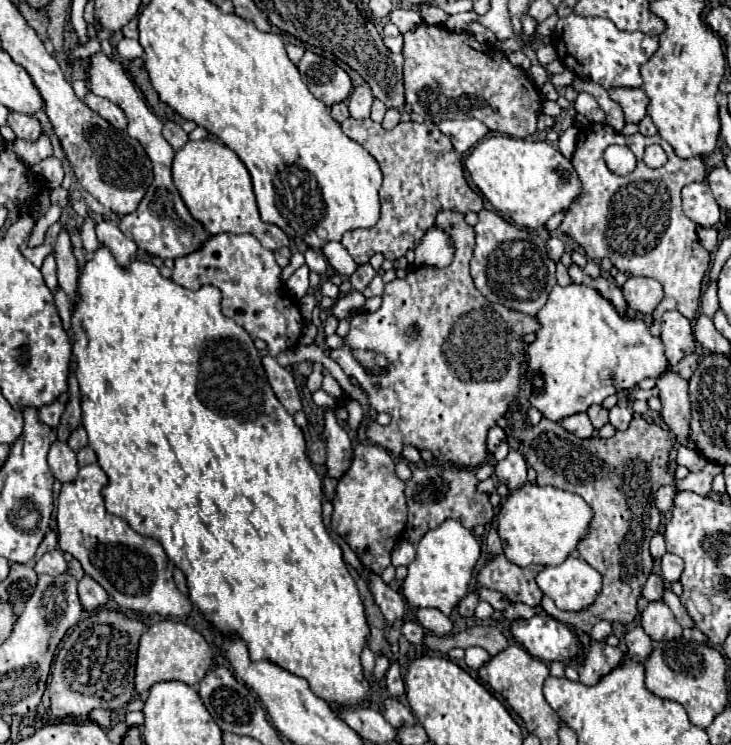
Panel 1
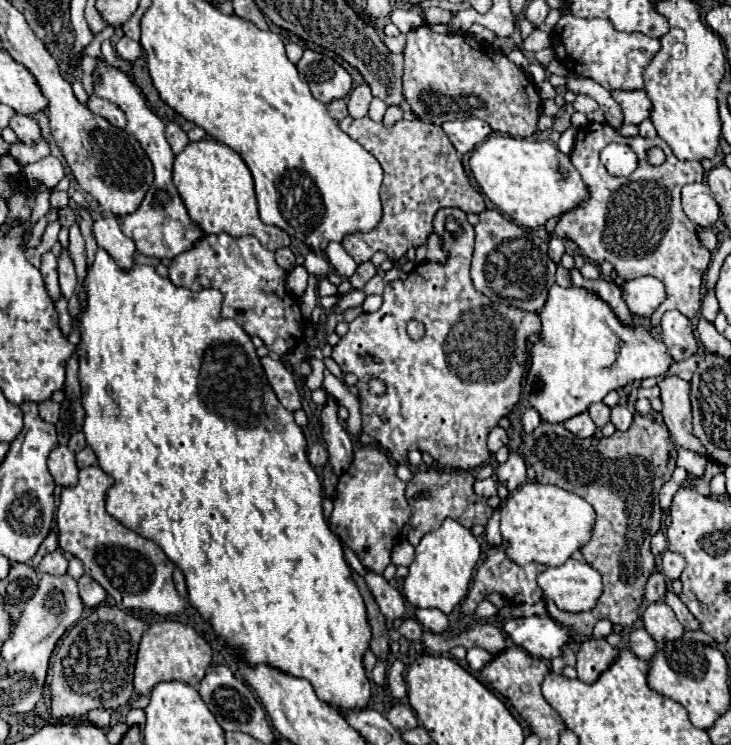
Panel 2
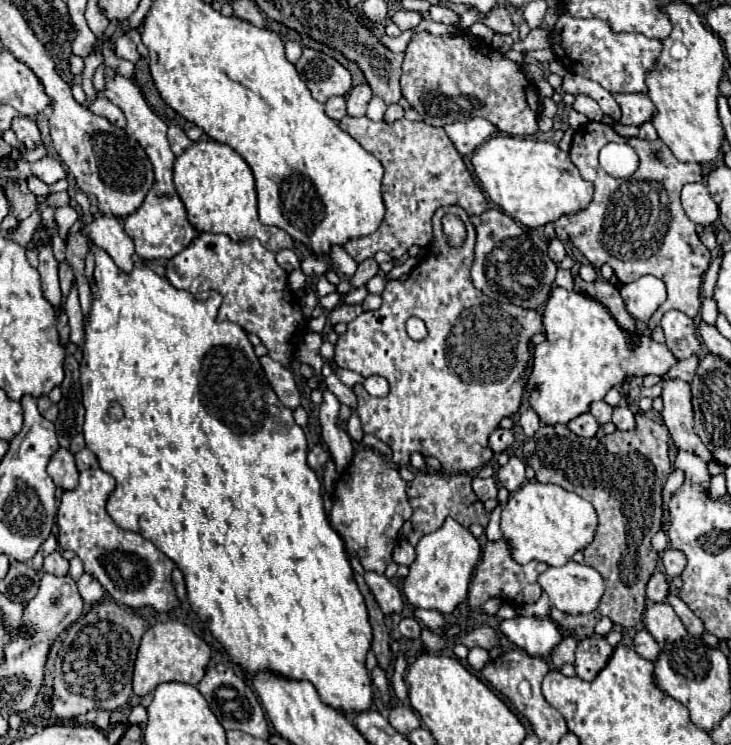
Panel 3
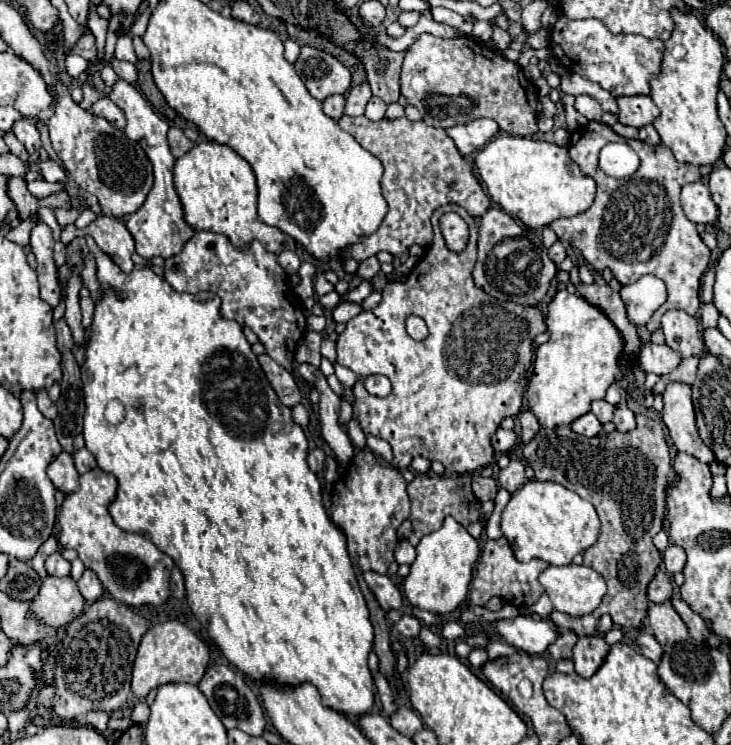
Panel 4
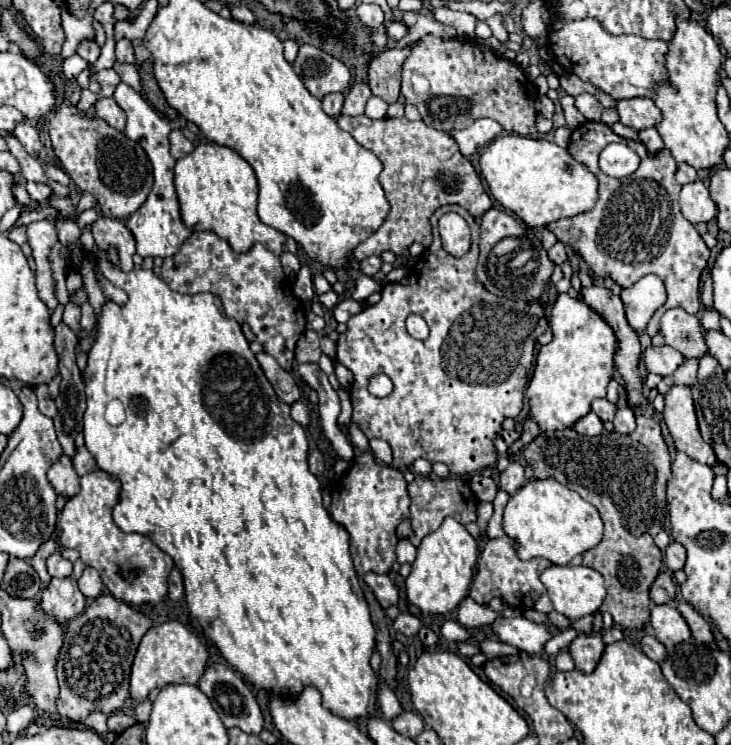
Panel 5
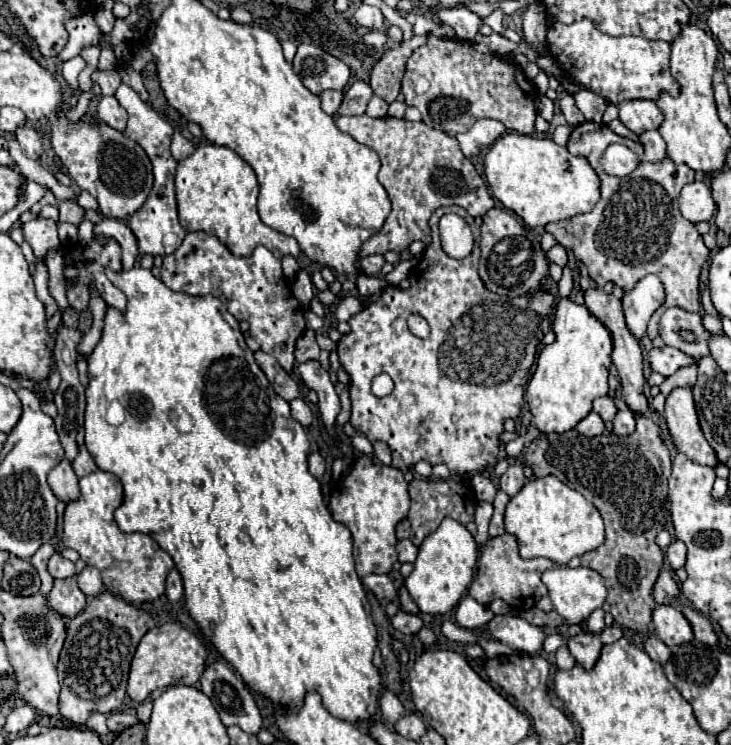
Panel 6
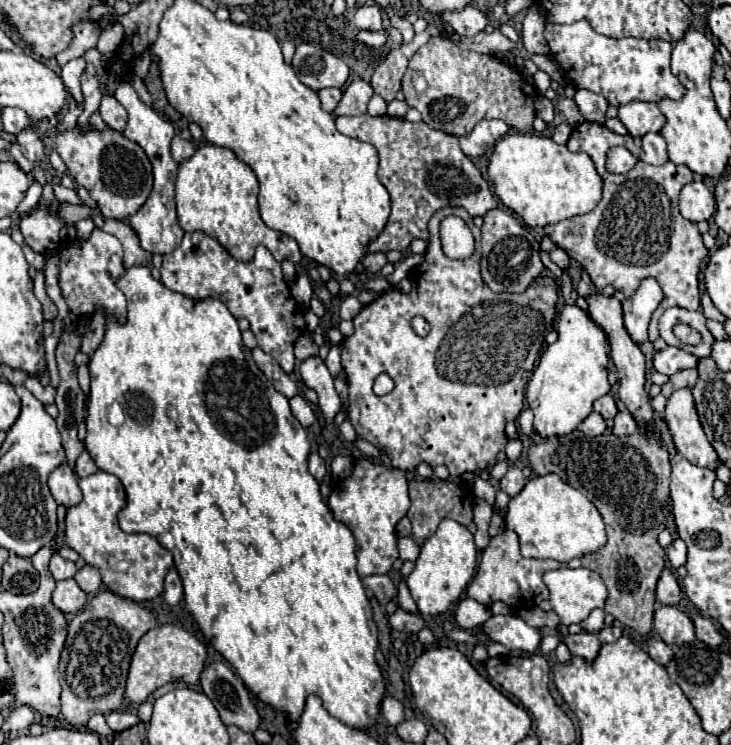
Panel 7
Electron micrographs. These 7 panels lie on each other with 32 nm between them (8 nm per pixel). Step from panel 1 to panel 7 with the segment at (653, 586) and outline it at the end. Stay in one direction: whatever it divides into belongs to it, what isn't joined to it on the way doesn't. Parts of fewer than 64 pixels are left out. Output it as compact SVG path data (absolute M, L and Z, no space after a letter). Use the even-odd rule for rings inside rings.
M662 570L660 574L660 580L656 584L656 602L658 604L670 604L670 606L676 606L682 598L682 592L680 592L680 586L678 586L678 580L674 578L674 572L672 570Z

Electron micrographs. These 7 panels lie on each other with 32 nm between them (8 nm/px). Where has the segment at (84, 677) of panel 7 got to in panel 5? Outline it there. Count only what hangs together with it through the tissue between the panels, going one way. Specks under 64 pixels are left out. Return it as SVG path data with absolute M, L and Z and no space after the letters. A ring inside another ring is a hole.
M110 594L98 596L78 618L70 620L56 666L60 684L56 700L58 714L80 722L94 710L110 714L122 708L130 696L130 668L136 648L150 626L150 618L124 602L114 600Z

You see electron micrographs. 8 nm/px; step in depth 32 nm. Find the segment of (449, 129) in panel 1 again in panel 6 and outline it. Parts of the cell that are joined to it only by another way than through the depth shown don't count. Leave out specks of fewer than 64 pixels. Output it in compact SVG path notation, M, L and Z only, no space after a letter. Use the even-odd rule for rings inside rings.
M482 118L468 132L456 134L456 140L458 140L460 150L464 152L464 156L470 158L470 156L476 156L482 150L486 150L504 132L506 132L506 128L504 128L502 122Z

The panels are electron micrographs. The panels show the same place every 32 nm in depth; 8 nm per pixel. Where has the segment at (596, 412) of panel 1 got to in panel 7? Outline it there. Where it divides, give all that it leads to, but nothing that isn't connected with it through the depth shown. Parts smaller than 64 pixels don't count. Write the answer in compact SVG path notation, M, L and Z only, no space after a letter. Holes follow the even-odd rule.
M606 394L606 396L602 396L602 398L598 398L596 402L594 402L594 410L600 414L600 416L604 416L604 420L610 420L610 418L614 418L616 416L616 402L614 402L614 398L612 398L612 394Z

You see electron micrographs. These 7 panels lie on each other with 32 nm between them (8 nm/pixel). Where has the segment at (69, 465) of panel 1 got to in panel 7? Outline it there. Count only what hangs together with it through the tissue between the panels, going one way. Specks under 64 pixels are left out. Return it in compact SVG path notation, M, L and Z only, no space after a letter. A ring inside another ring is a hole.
M60 464L58 468L54 468L54 472L48 478L48 486L52 490L52 496L56 498L58 504L74 506L82 500L82 492L78 488L78 478L74 474L72 468L68 468L68 464Z

